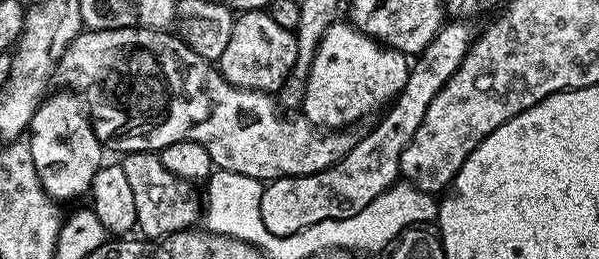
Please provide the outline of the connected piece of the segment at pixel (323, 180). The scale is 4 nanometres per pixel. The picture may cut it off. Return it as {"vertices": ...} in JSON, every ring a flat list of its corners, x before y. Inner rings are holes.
{"vertices":[[463,19,444,24,433,43,429,43,429,47,425,47,425,51,414,58,405,79,405,87,378,118,379,126,372,133,364,132,357,147,353,147,353,151,349,151,345,159,320,173,286,177,264,184,261,220,273,235,288,237,297,231,305,231,305,227,313,227,313,223,321,223,321,219,349,219,357,215,357,211,365,211,365,207,369,207,369,203,373,203,377,195,400,180,401,151,405,151,417,127,421,127,421,119,425,119,429,103,433,103,441,87,449,83,469,51,473,32,467,25,470,24]]}

